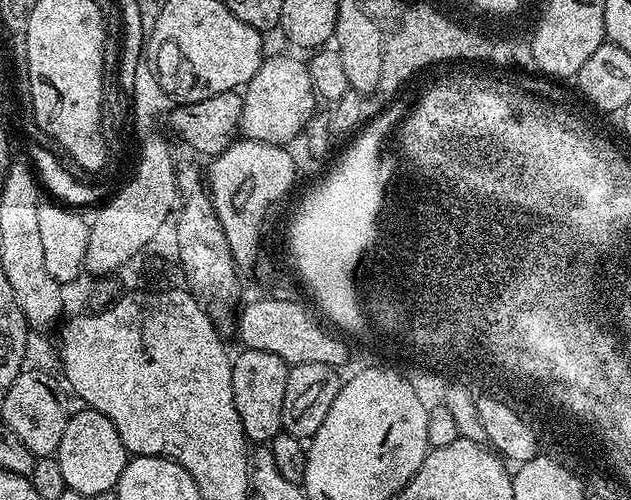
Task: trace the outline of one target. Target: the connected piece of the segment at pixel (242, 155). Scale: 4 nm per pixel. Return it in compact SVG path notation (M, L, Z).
M236 139L219 157L213 158L208 173L208 192L214 210L228 235L228 247L239 267L258 261L258 228L262 216L294 185L296 174L288 151L281 145Z

